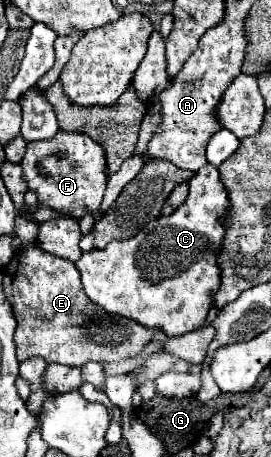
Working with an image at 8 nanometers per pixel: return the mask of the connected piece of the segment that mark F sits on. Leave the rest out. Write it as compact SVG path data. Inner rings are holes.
M59 130L51 140L37 140L35 144L27 144L21 168L29 190L39 196L39 206L47 206L75 220L81 220L87 212L99 212L109 178L107 162L103 146L91 140L87 134Z

